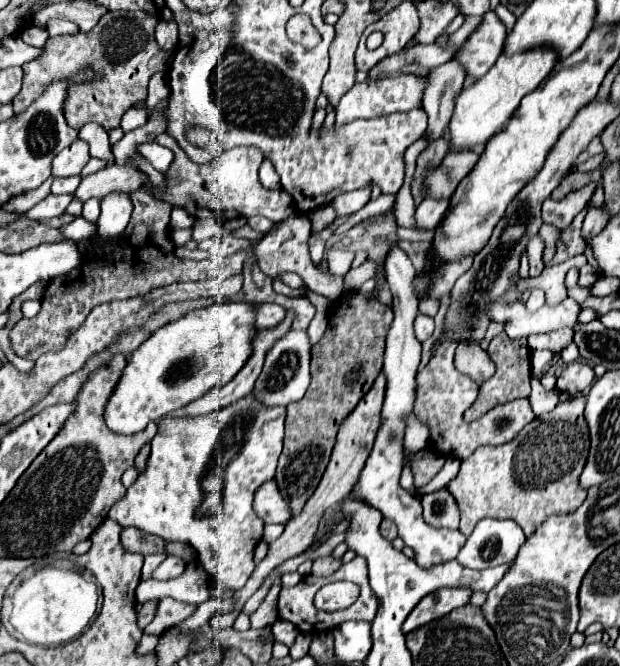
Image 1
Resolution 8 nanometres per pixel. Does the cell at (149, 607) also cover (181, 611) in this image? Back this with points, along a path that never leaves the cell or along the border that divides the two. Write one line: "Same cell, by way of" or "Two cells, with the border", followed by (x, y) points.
Two cells, with the border (142, 632), (144, 631), (144, 628), (146, 628), (146, 626), (148, 626), (148, 624), (152, 622), (152, 620), (154, 619), (157, 601)

